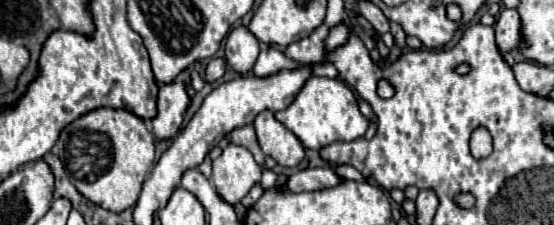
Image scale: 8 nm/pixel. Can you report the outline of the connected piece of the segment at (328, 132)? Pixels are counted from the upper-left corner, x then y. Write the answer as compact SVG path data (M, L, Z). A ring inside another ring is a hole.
M311 75L307 83L301 87L301 91L295 95L293 103L287 109L277 111L275 117L289 131L293 131L307 149L315 151L335 141L355 141L365 135L369 125L369 121L359 113L355 93L347 85L343 85L343 81L317 75Z

